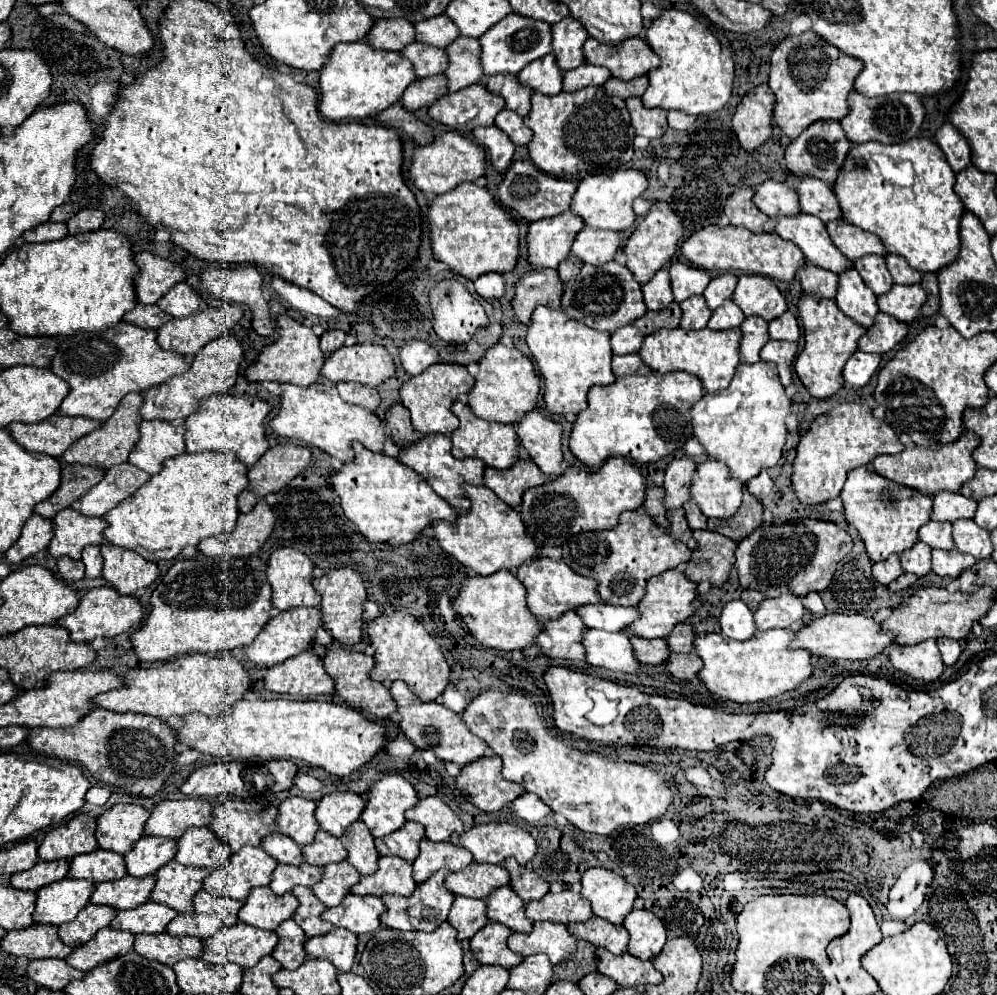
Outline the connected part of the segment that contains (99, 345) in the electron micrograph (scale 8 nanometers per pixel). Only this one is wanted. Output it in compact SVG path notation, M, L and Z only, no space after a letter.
M118 323L104 331L76 333L64 337L60 351L52 361L52 371L70 383L70 393L60 405L60 413L70 417L88 417L106 421L116 413L120 401L132 391L148 391L174 375L190 371L186 357L174 351L164 351L156 343L154 329L142 329L132 323Z

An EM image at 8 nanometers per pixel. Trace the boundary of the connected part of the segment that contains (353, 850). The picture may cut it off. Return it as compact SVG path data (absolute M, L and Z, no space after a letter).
M362 821L354 823L354 827L350 827L340 839L348 849L348 863L352 863L362 875L372 875L378 869L380 853L376 851L370 829Z

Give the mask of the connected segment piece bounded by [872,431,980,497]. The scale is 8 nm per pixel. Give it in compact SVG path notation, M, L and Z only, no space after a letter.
M964 431L962 439L958 439L958 443L950 443L950 445L934 445L934 447L906 447L902 451L902 455L880 455L880 459L874 459L874 471L902 487L910 487L916 489L928 497L940 493L940 491L952 491L958 493L960 487L970 481L976 475L978 465L972 459L974 449L980 445L978 435L974 435L972 431Z

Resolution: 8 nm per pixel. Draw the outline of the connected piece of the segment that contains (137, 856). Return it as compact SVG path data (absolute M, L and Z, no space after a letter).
M142 837L136 847L124 855L126 859L126 867L128 867L128 875L132 877L146 877L146 875L154 875L160 867L168 865L174 855L176 855L178 847L176 841L166 839L166 837Z

